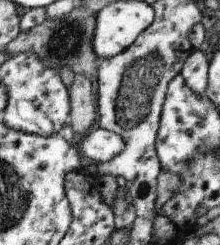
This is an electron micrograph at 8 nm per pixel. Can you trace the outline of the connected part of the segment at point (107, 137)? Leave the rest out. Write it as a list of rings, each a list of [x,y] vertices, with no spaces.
[[[98,128],[77,139],[77,150],[82,156],[97,163],[110,161],[124,149],[124,141],[117,133]]]

